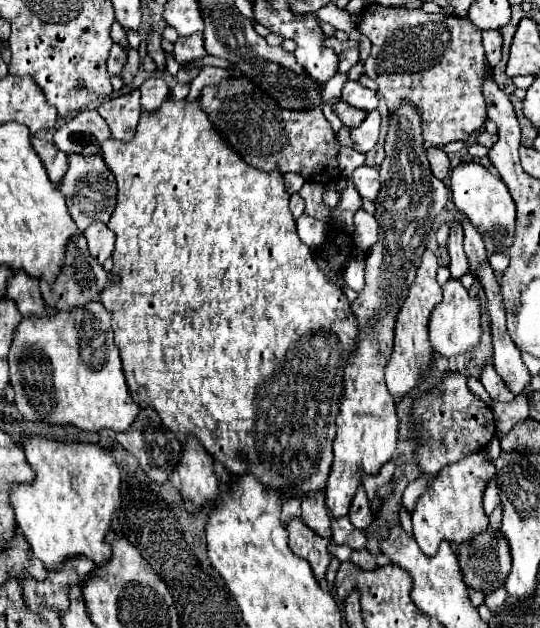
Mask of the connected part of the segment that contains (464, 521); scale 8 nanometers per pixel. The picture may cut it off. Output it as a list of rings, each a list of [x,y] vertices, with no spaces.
[[[481,453],[467,455],[439,471],[433,485],[423,493],[423,497],[419,497],[413,513],[415,541],[425,555],[435,555],[441,541],[449,541],[453,545],[471,543],[479,533],[489,529],[489,519],[483,511],[483,493],[493,477],[495,465]]]

